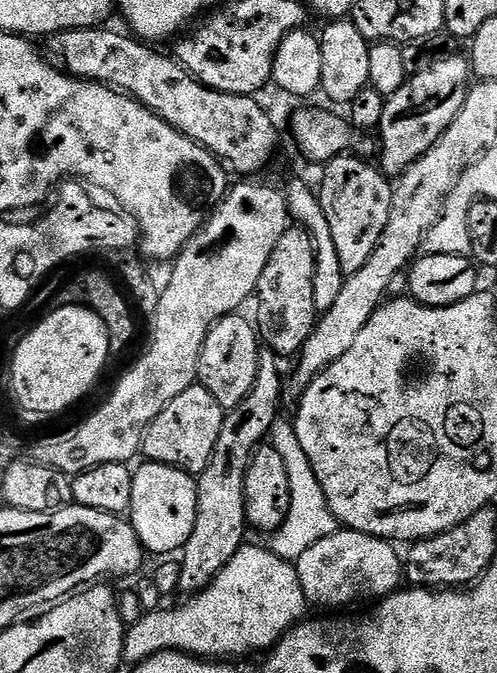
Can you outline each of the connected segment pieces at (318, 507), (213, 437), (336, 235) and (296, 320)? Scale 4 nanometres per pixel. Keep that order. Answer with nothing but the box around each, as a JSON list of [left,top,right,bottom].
[[270,418,338,562],[143,386,226,474],[318,154,393,276],[254,226,318,357]]

